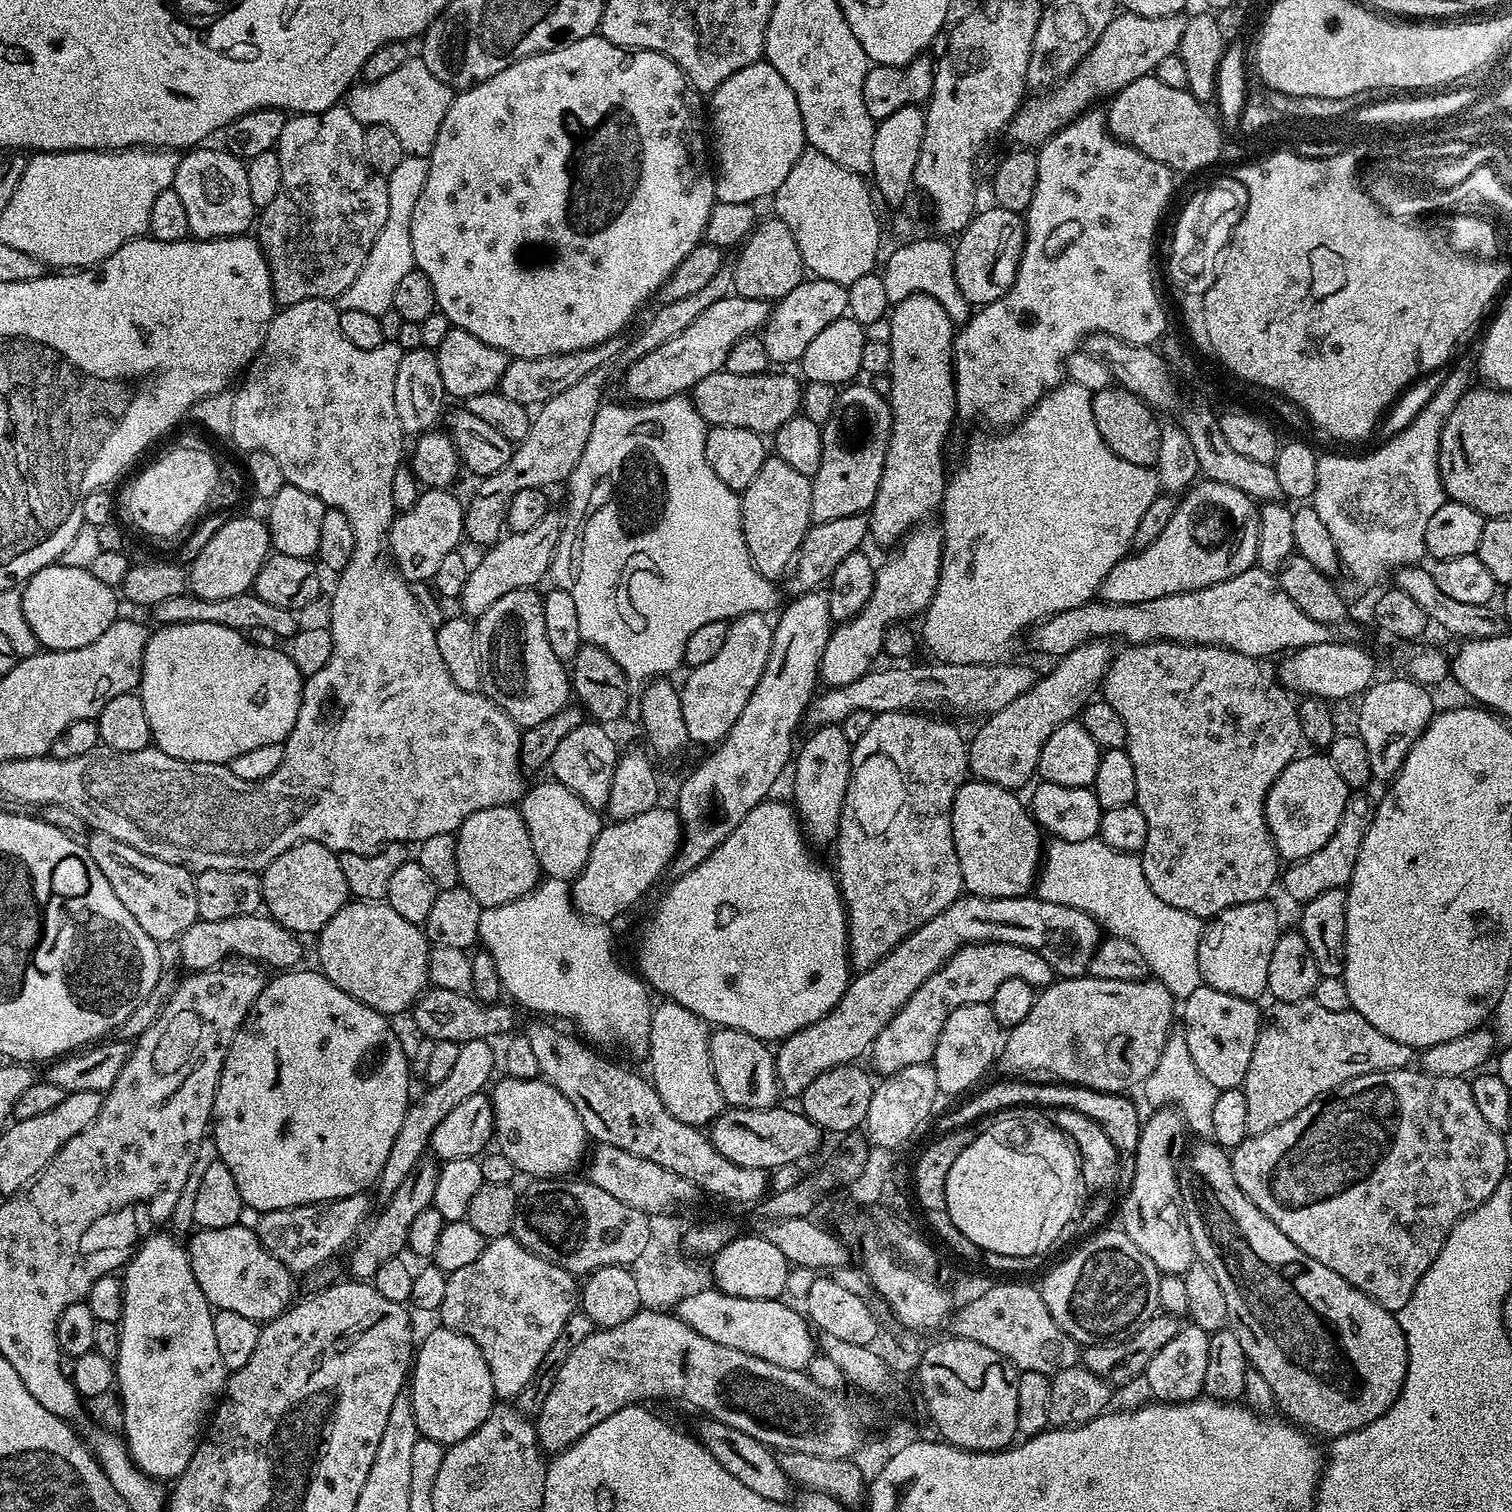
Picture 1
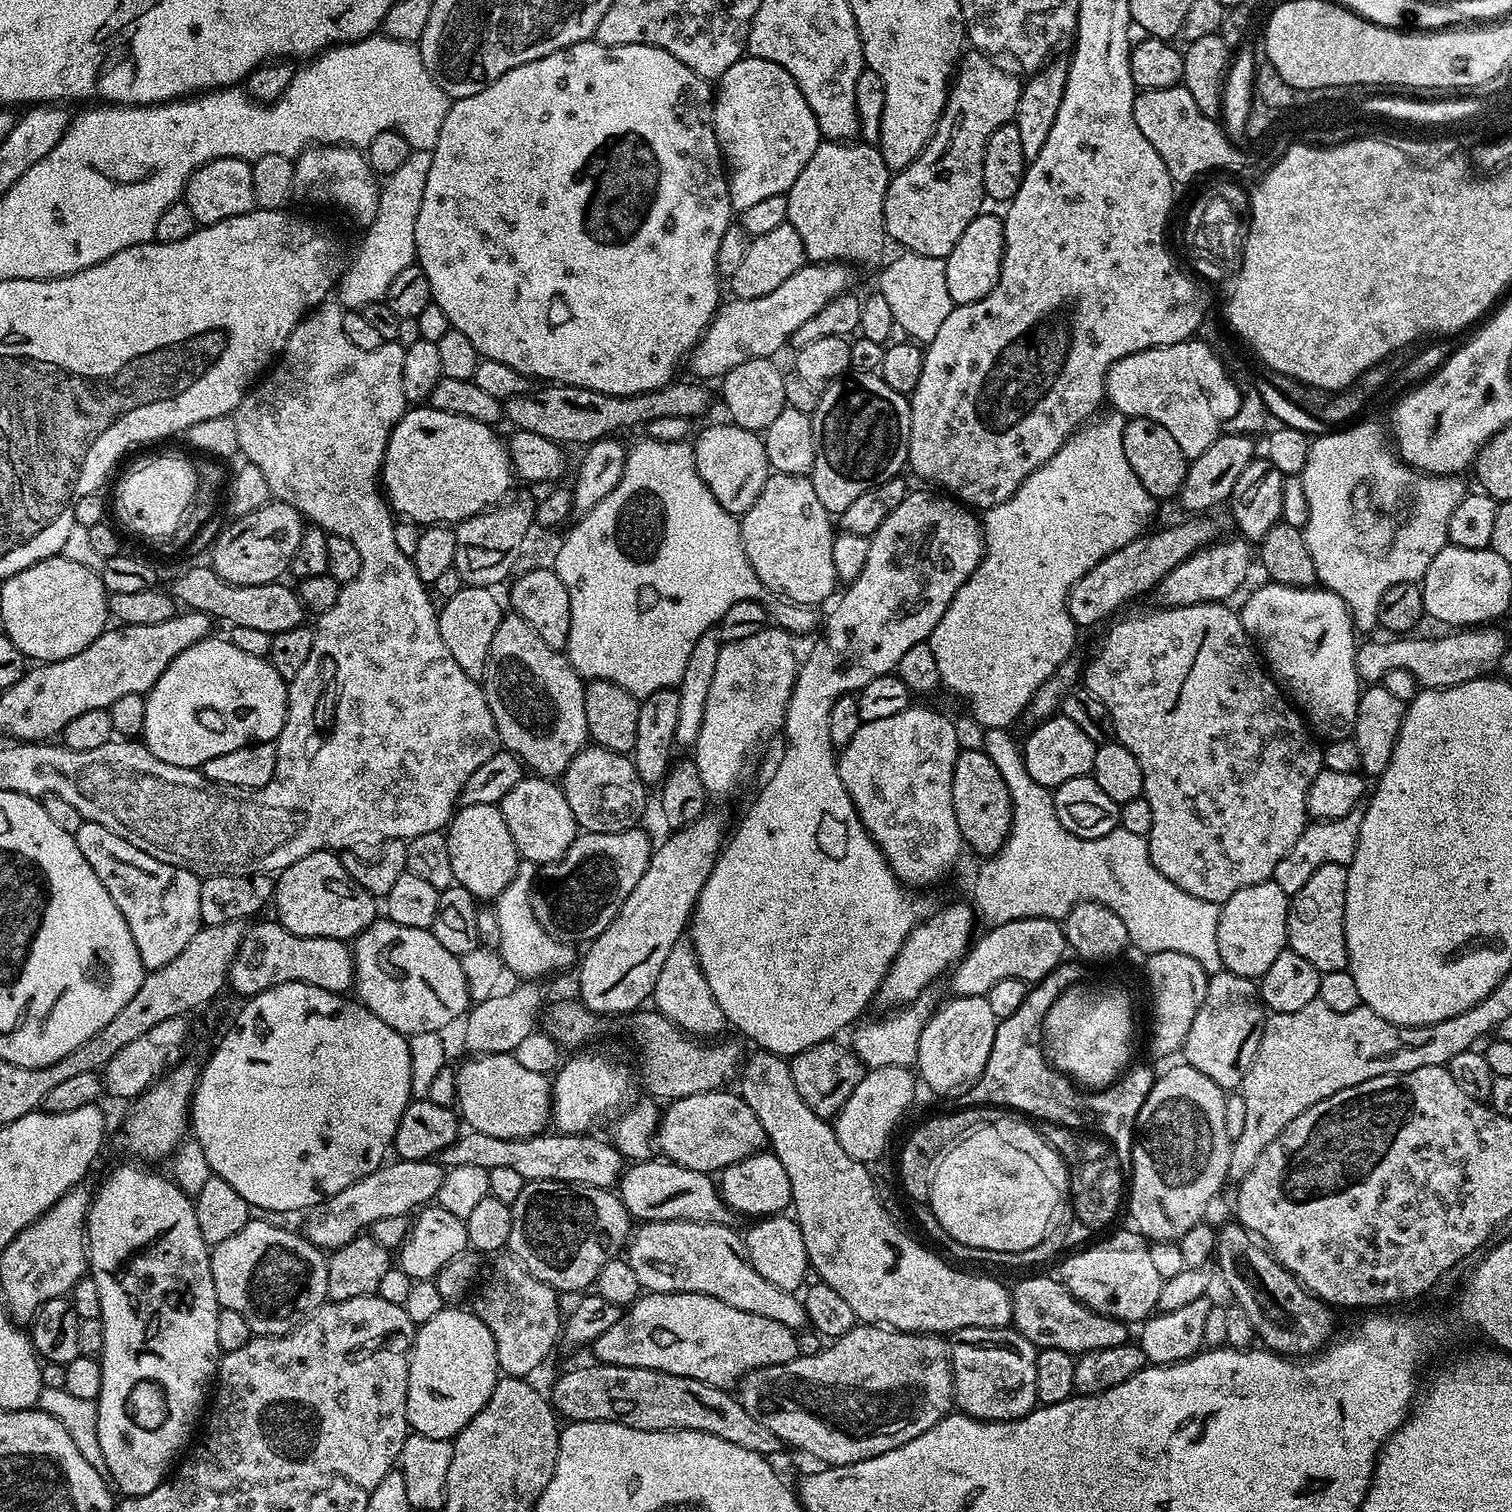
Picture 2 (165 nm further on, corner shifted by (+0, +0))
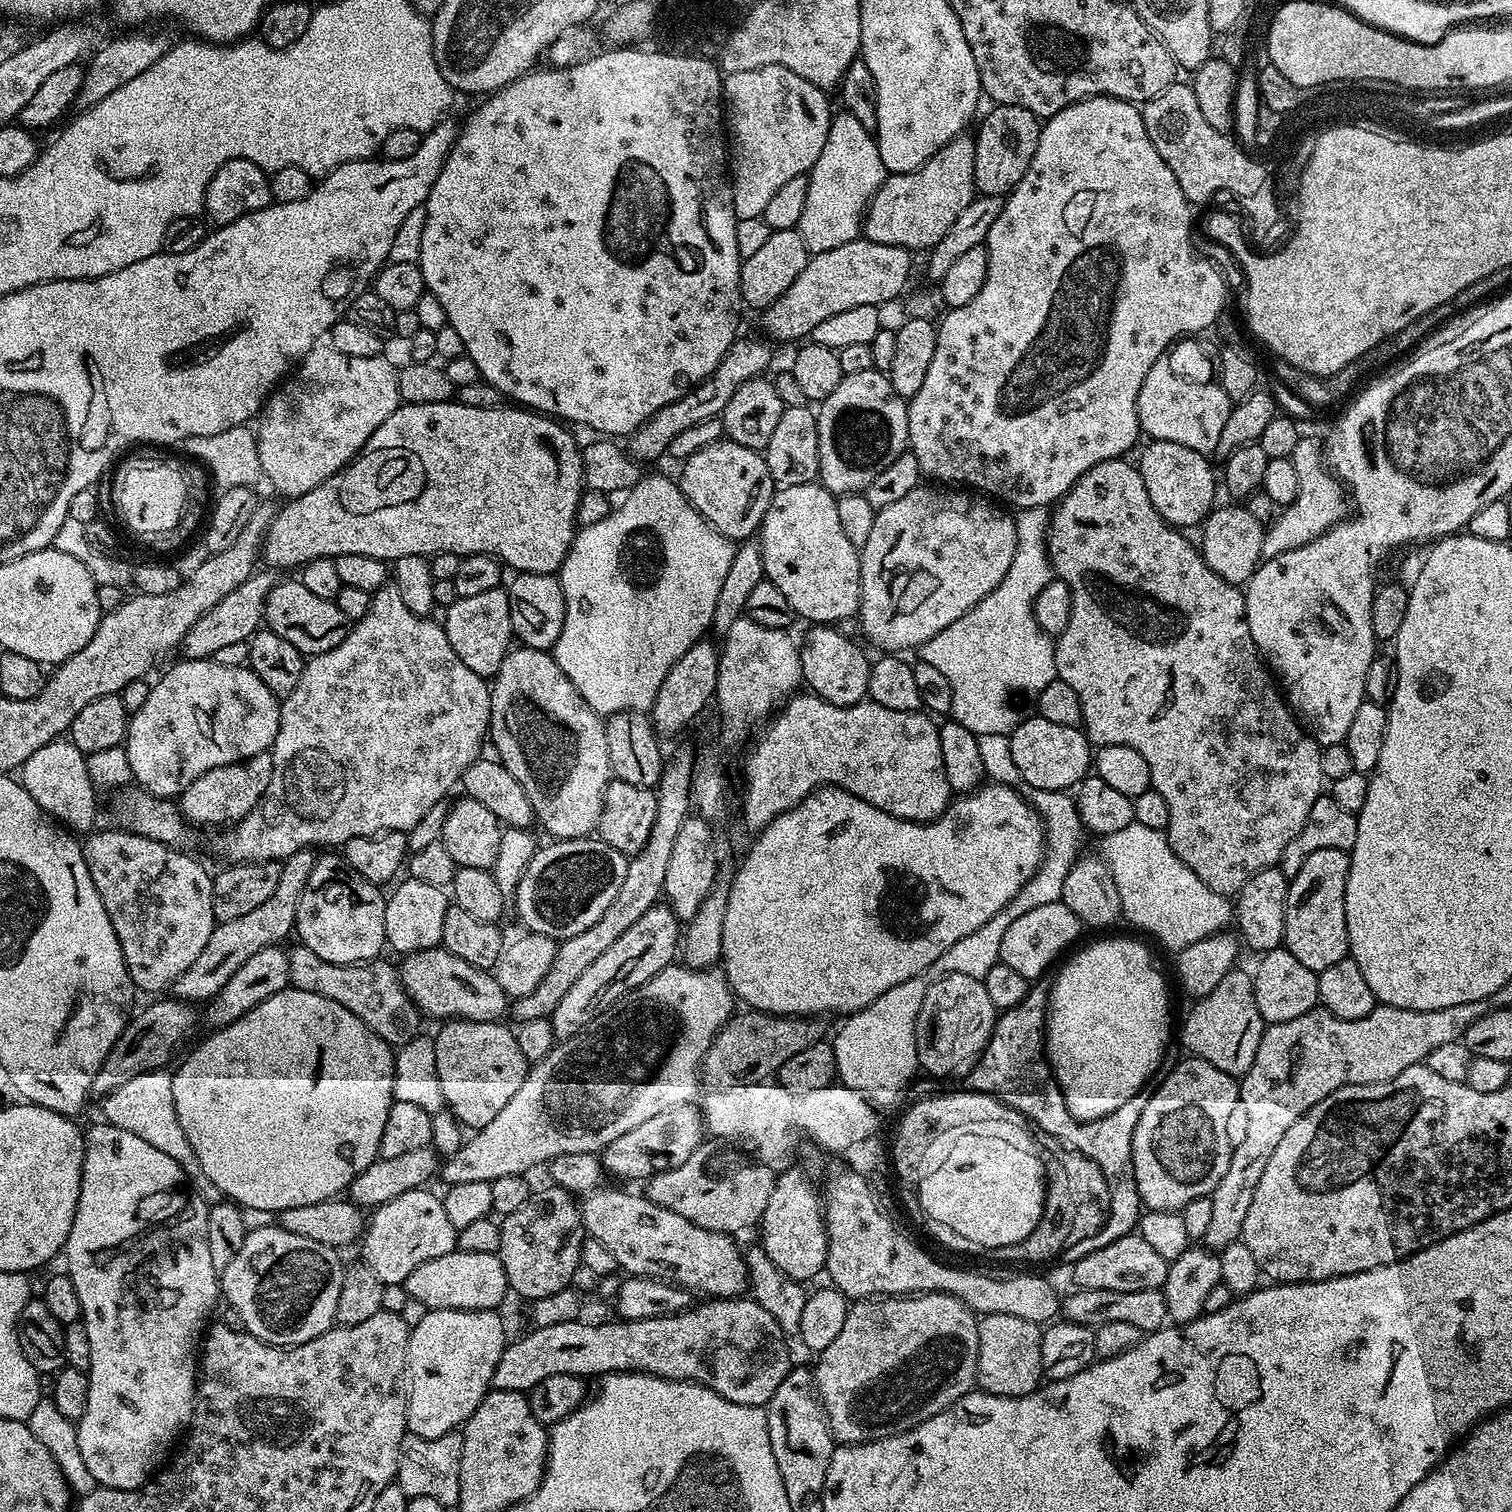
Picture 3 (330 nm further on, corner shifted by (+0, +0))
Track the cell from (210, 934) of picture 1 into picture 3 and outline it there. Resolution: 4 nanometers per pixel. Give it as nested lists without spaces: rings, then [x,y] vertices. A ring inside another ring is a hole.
[[[297,943],[295,947],[296,949],[288,952],[288,979],[291,987],[330,998],[330,1002],[338,1002],[338,1006],[346,1006],[350,1014],[359,1018],[389,1046],[410,1042],[421,1031],[422,1014],[416,1008],[416,1003],[406,994],[395,963],[387,964],[384,958],[365,960],[363,964],[322,962],[322,958],[318,958],[318,954],[314,954],[314,950],[310,950],[305,944]]]

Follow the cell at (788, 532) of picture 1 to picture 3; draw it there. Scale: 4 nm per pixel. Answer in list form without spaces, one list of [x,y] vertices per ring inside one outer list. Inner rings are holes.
[[[819,482],[777,487],[758,529],[765,577],[782,590],[786,602],[790,602],[793,613],[799,619],[801,616],[804,620],[812,620],[808,622],[816,626],[835,625],[855,617],[860,610],[860,554],[850,538],[846,538],[842,522],[838,522],[836,502],[837,497]]]

